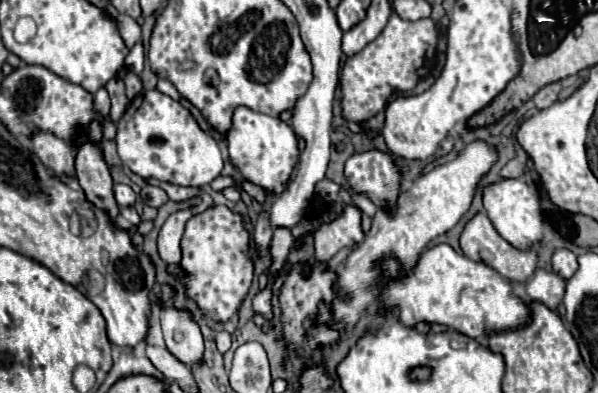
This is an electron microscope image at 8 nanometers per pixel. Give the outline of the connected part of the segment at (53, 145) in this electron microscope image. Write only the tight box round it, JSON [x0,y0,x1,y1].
[30,130,74,176]

